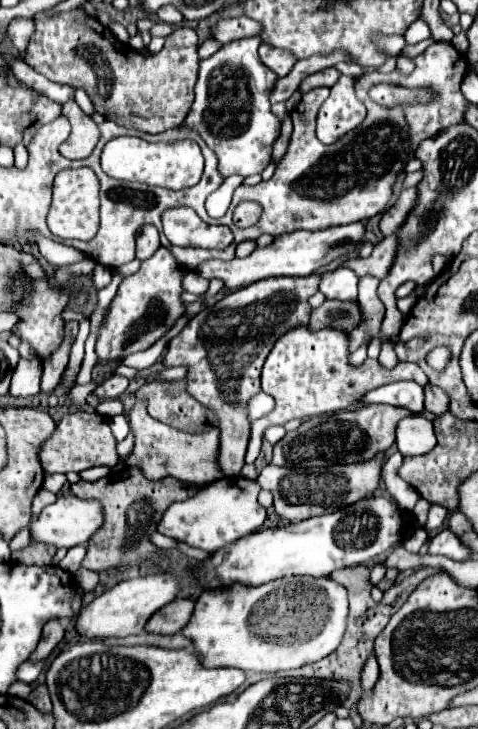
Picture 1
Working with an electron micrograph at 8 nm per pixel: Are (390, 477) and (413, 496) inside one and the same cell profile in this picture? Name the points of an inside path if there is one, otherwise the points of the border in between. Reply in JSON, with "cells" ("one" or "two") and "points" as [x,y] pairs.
{"cells":"one","points":[[411,496]]}

